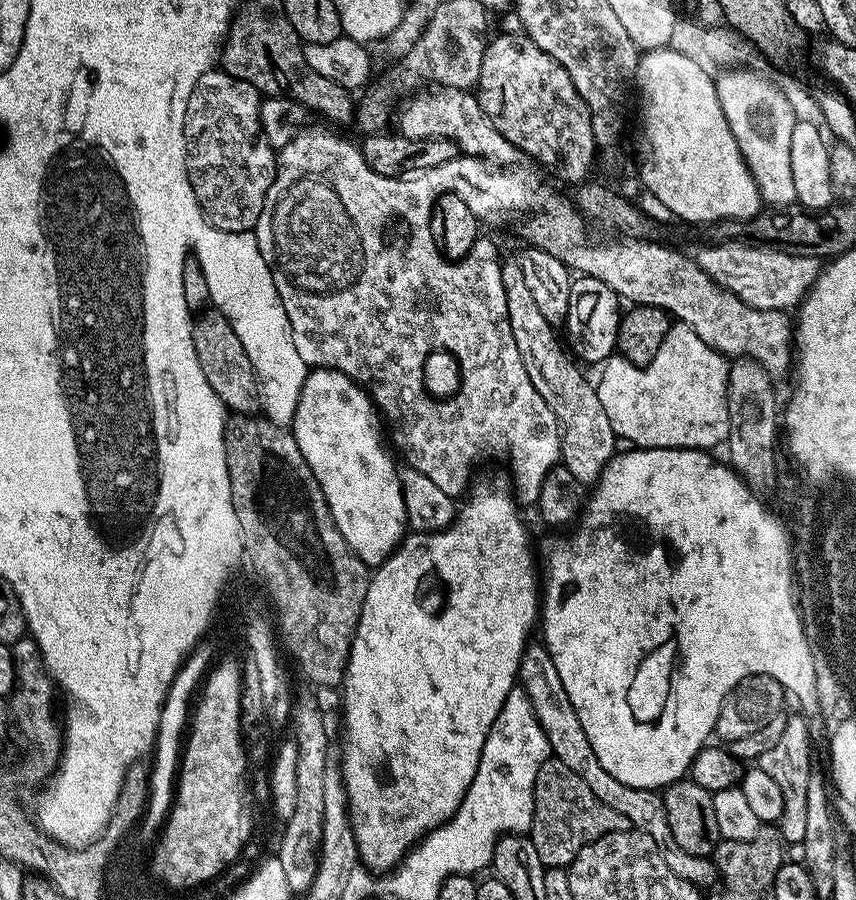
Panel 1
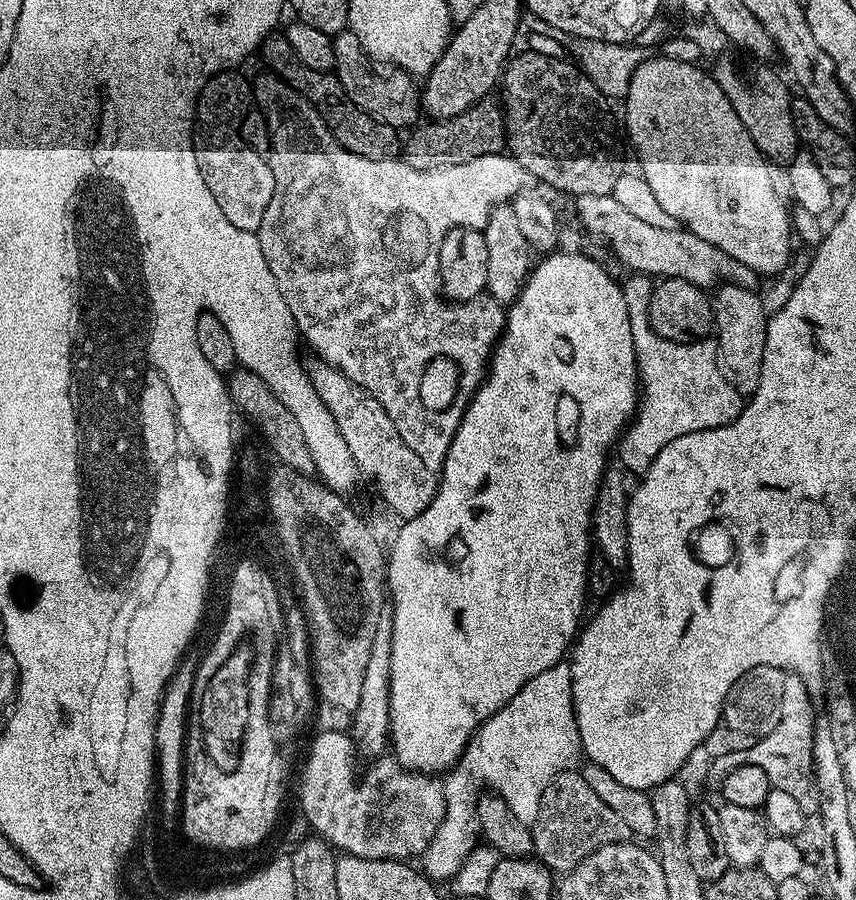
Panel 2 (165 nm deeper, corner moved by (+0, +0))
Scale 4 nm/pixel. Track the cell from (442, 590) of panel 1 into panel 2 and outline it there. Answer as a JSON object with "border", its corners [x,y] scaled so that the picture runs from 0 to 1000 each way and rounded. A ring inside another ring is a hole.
{"border":[[[651,278],[639,281],[631,290],[625,290],[624,297],[618,301],[617,310],[607,320],[605,331],[600,337],[592,339],[591,350],[589,353],[589,367],[584,370],[584,377],[579,379],[579,386],[575,388],[575,398],[570,401],[570,411],[565,423],[551,439],[551,446],[547,448],[547,454],[542,458],[540,469],[526,491],[526,500],[519,510],[519,518],[512,526],[512,537],[507,556],[488,576],[473,578],[466,584],[463,597],[458,600],[458,613],[451,618],[451,658],[456,663],[456,683],[458,687],[458,721],[456,722],[456,762],[453,763],[453,816],[456,819],[456,831],[460,837],[460,843],[468,849],[471,853],[478,853],[481,858],[493,858],[496,860],[519,860],[533,852],[537,848],[537,840],[542,837],[542,830],[547,828],[547,821],[551,814],[574,798],[619,753],[633,749],[633,744],[643,744],[643,740],[655,737],[665,723],[666,717],[672,712],[679,697],[680,688],[678,683],[682,680],[682,662],[687,658],[687,620],[689,610],[693,608],[692,599],[692,563],[696,557],[696,550],[701,543],[701,532],[706,530],[710,501],[716,501],[717,494],[723,490],[728,479],[734,474],[739,462],[743,461],[743,451],[745,448],[745,382],[741,377],[738,379],[738,351],[734,348],[734,333],[729,330],[727,321],[720,317],[720,311],[700,293],[696,289],[690,289],[687,284],[681,284],[678,280],[658,280]]]}

